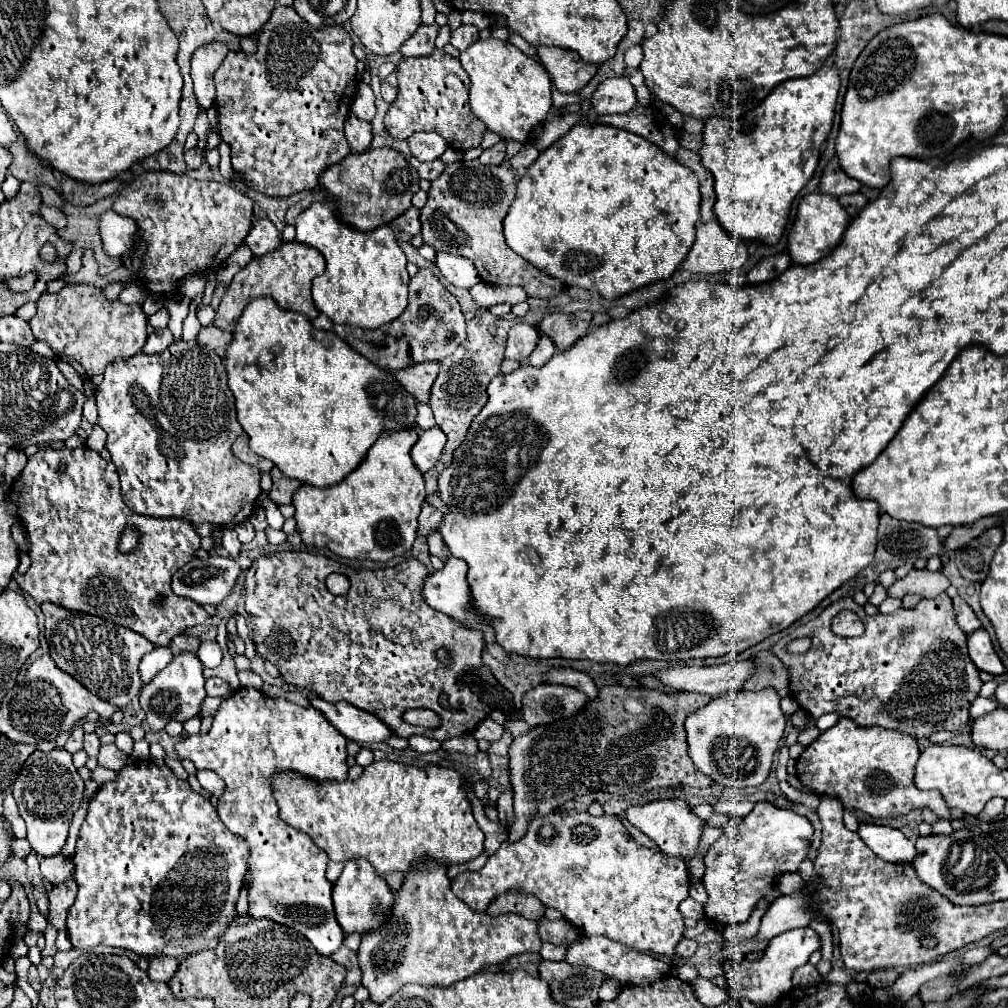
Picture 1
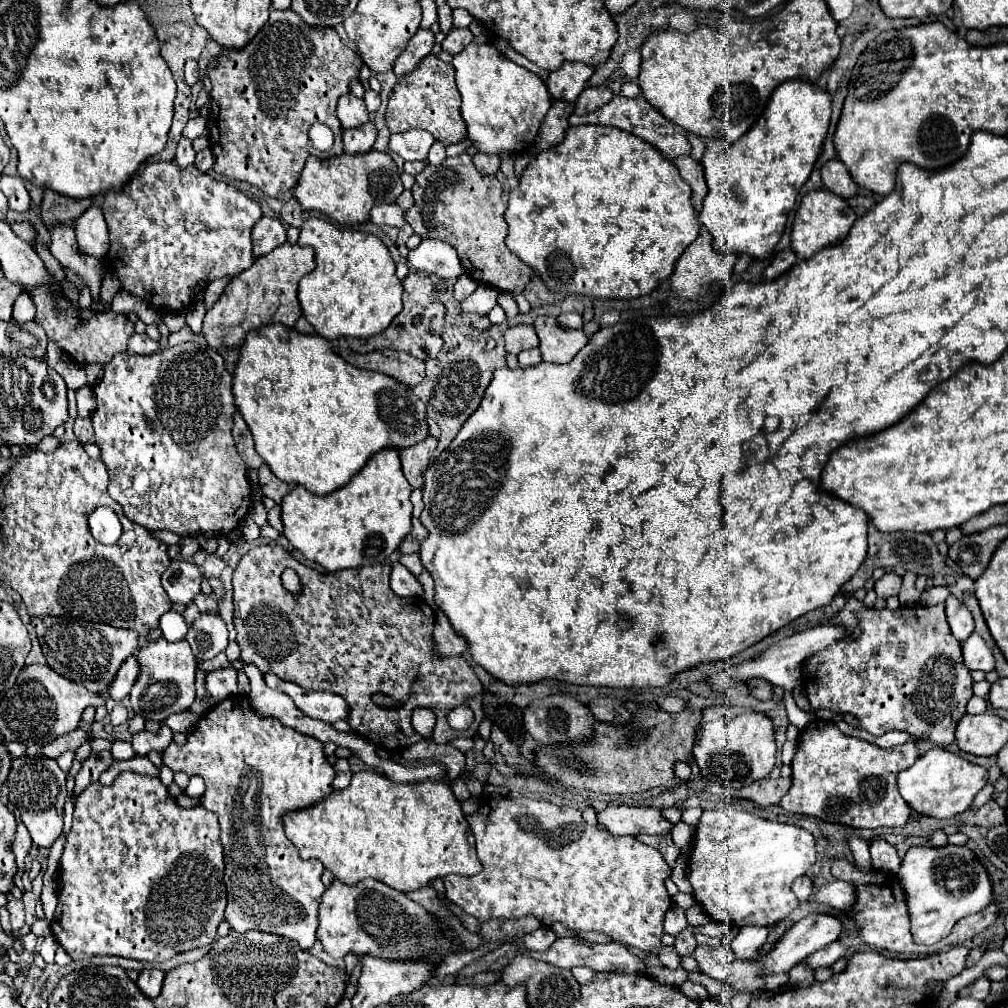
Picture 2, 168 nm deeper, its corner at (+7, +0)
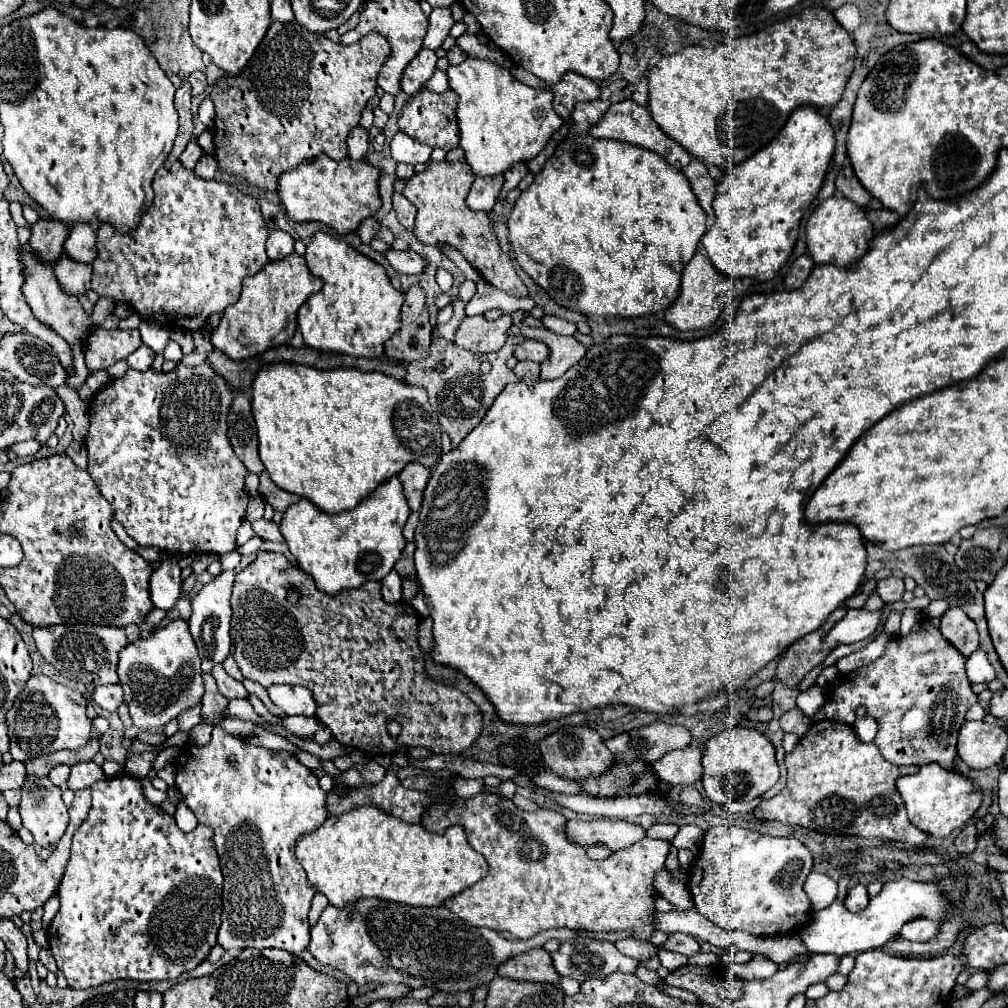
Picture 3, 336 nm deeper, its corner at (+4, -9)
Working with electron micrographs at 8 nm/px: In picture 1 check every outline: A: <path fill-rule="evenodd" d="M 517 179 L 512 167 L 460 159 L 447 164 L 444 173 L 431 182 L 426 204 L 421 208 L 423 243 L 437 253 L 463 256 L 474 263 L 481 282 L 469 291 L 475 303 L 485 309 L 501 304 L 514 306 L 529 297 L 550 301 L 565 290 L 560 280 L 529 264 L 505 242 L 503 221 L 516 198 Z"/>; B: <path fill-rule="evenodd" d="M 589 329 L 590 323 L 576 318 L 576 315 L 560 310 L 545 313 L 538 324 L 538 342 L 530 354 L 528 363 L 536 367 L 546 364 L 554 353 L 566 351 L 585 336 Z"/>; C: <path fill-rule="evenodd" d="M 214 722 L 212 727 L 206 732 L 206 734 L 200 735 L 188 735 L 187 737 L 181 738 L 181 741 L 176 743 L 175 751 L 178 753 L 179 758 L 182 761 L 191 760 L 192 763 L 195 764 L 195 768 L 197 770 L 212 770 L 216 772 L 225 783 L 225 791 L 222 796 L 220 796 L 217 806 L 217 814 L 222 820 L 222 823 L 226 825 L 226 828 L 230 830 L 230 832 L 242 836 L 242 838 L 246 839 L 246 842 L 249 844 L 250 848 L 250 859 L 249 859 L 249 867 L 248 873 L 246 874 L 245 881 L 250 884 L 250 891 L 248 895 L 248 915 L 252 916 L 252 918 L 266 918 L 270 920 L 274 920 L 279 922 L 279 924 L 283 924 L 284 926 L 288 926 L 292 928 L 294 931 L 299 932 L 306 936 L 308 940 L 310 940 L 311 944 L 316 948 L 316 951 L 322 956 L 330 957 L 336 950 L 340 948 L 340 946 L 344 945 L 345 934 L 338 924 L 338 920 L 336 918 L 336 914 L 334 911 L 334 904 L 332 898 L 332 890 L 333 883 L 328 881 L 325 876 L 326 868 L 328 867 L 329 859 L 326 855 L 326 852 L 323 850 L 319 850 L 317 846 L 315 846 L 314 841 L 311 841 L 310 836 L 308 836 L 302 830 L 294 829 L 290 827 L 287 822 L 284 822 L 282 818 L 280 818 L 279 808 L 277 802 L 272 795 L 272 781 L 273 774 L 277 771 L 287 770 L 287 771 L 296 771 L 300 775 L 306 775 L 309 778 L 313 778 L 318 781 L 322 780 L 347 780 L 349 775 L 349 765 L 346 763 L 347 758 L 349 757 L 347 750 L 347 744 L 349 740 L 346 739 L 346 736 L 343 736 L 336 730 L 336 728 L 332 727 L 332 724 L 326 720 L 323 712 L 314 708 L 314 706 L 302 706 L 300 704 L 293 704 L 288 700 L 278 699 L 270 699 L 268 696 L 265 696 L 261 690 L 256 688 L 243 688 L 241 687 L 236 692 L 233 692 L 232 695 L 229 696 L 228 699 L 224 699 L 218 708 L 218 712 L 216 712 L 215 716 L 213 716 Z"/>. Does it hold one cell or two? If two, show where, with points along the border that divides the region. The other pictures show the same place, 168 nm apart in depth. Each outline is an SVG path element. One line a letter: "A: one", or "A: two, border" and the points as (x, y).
A: two, border (481, 282), (519, 285), (528, 297)
B: two, border (538, 329), (540, 328), (552, 340), (557, 350)
C: one

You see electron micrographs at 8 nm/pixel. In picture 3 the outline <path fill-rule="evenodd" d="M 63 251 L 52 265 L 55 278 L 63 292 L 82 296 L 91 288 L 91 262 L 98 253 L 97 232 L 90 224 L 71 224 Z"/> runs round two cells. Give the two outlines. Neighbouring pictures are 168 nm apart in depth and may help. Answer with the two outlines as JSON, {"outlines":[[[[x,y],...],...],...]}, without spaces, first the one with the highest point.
{"outlines":[[[[71,224],[70,234],[63,245],[65,256],[71,260],[91,264],[98,253],[97,232],[90,224]]],[[[62,254],[52,266],[63,292],[78,297],[90,290],[91,264],[73,261]]]]}

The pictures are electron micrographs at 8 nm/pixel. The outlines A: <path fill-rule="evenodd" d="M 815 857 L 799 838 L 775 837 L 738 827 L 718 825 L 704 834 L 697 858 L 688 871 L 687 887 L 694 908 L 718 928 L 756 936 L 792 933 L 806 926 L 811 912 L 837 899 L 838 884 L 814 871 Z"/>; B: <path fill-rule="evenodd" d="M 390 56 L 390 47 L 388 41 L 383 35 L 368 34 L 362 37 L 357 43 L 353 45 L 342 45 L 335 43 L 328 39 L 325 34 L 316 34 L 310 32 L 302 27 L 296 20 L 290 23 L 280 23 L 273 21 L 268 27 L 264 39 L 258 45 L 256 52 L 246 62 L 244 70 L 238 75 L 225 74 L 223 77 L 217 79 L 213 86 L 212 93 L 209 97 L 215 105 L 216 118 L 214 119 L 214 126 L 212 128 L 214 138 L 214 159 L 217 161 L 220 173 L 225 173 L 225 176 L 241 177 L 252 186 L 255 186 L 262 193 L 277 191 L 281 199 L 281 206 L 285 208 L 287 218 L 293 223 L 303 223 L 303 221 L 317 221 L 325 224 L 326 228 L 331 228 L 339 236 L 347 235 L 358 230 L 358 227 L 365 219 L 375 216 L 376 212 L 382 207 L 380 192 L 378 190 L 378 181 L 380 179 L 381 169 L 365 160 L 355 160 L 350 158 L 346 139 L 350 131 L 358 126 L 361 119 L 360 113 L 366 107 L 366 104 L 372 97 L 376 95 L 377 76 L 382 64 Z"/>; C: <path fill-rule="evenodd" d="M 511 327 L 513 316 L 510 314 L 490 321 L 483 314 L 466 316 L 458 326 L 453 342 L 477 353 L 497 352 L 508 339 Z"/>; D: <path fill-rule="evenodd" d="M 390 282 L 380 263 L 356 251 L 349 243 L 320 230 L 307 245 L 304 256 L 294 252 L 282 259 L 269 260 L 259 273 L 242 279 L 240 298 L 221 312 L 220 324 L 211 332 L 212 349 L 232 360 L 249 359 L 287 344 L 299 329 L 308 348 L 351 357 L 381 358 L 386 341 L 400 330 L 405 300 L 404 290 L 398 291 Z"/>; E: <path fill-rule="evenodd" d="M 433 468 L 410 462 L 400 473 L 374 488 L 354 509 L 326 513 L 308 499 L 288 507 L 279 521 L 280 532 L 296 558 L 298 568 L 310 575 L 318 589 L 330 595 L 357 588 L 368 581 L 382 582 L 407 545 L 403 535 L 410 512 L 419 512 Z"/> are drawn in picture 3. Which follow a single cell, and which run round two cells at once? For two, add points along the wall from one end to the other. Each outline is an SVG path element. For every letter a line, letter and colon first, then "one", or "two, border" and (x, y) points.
A: two, border (813, 869), (802, 883), (803, 893), (808, 899), (811, 911)
B: two, border (348, 156), (334, 160), (320, 153), (305, 160), (277, 179), (277, 190)
C: one
D: two, border (304, 256), (305, 262), (322, 283), (297, 310), (298, 328)
E: two, border (397, 476), (401, 483), (406, 503), (411, 511)

